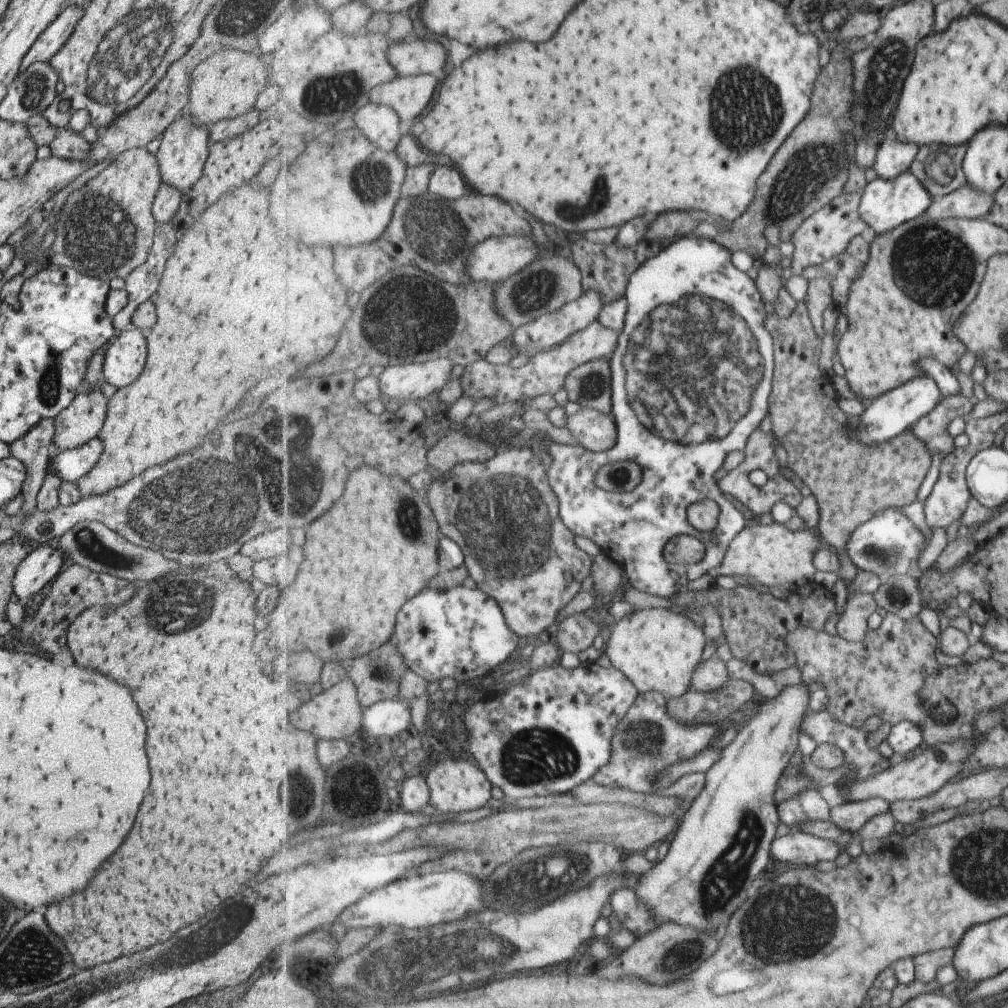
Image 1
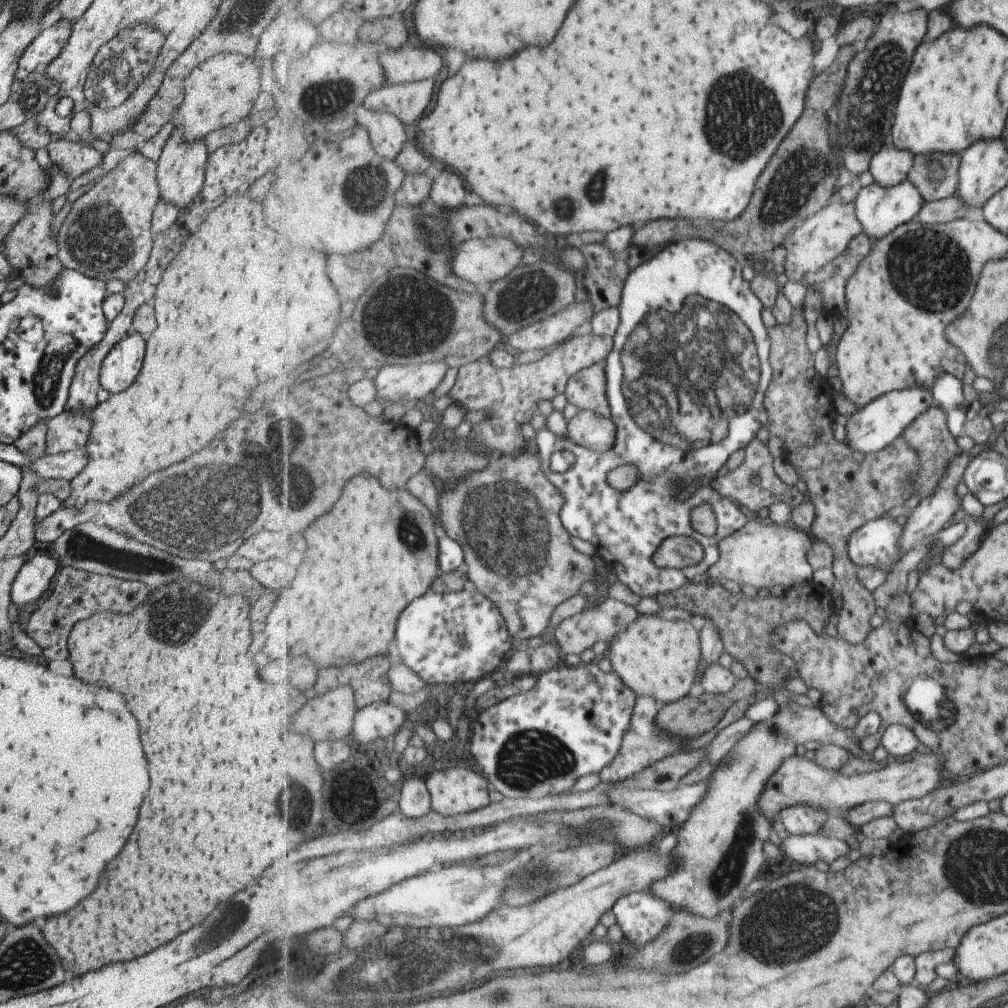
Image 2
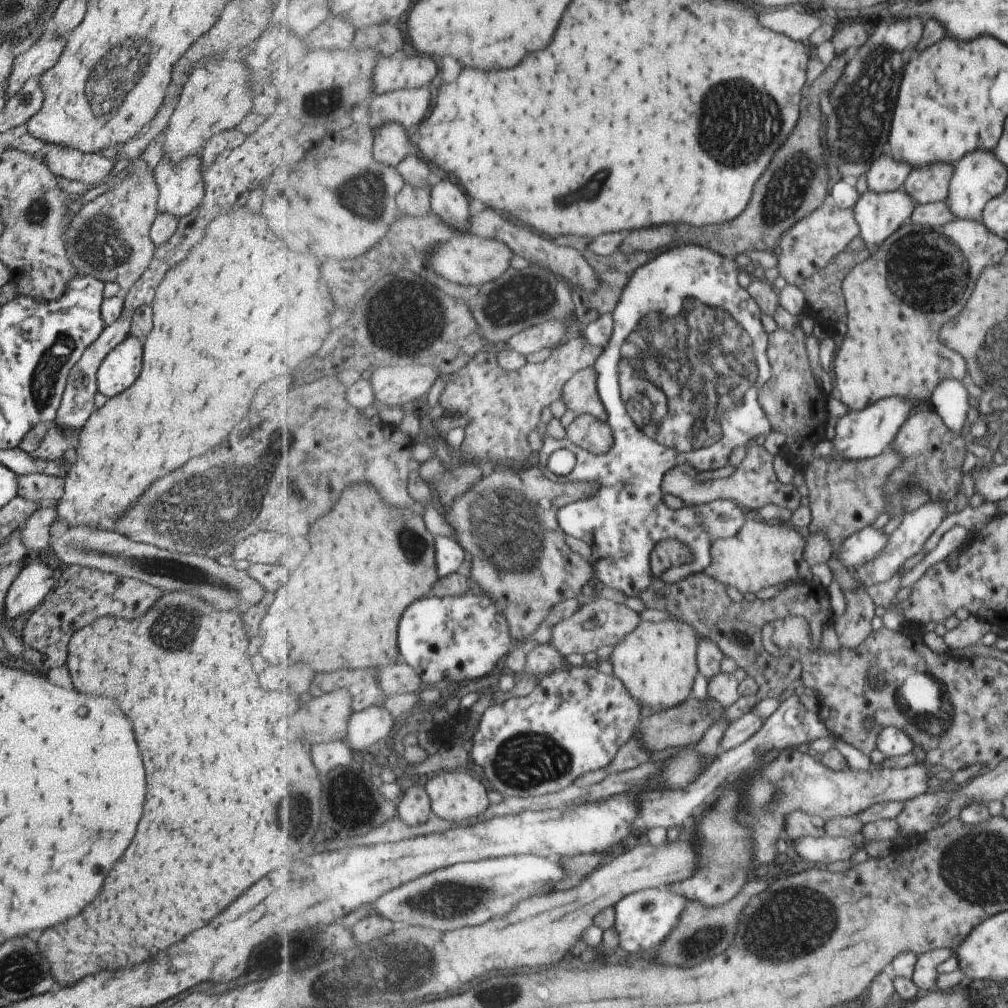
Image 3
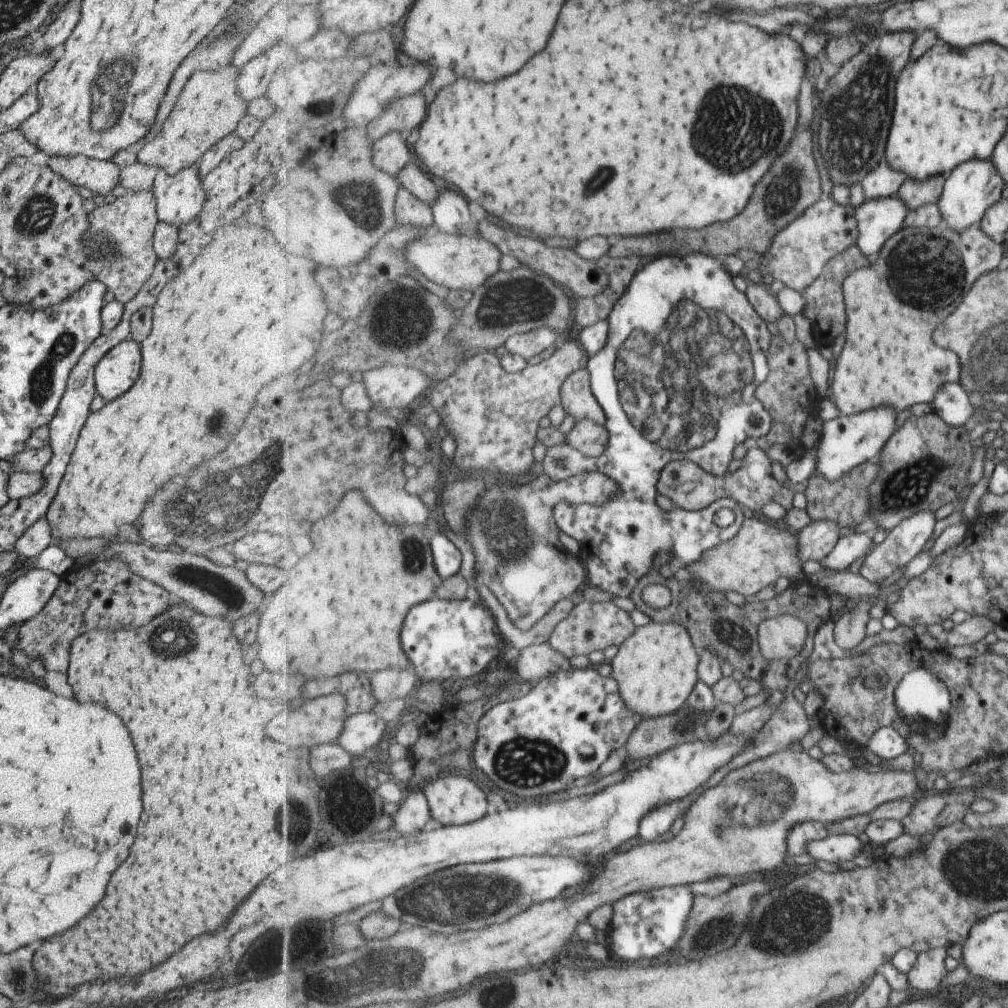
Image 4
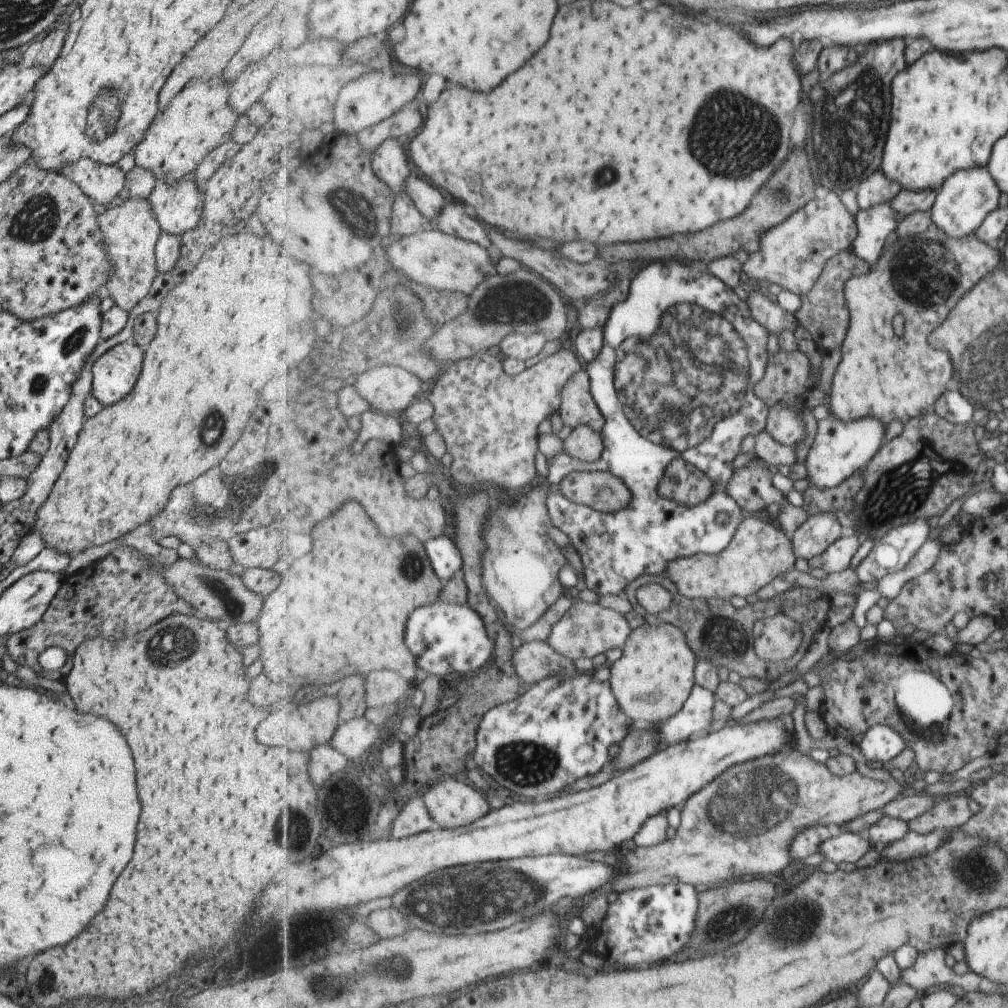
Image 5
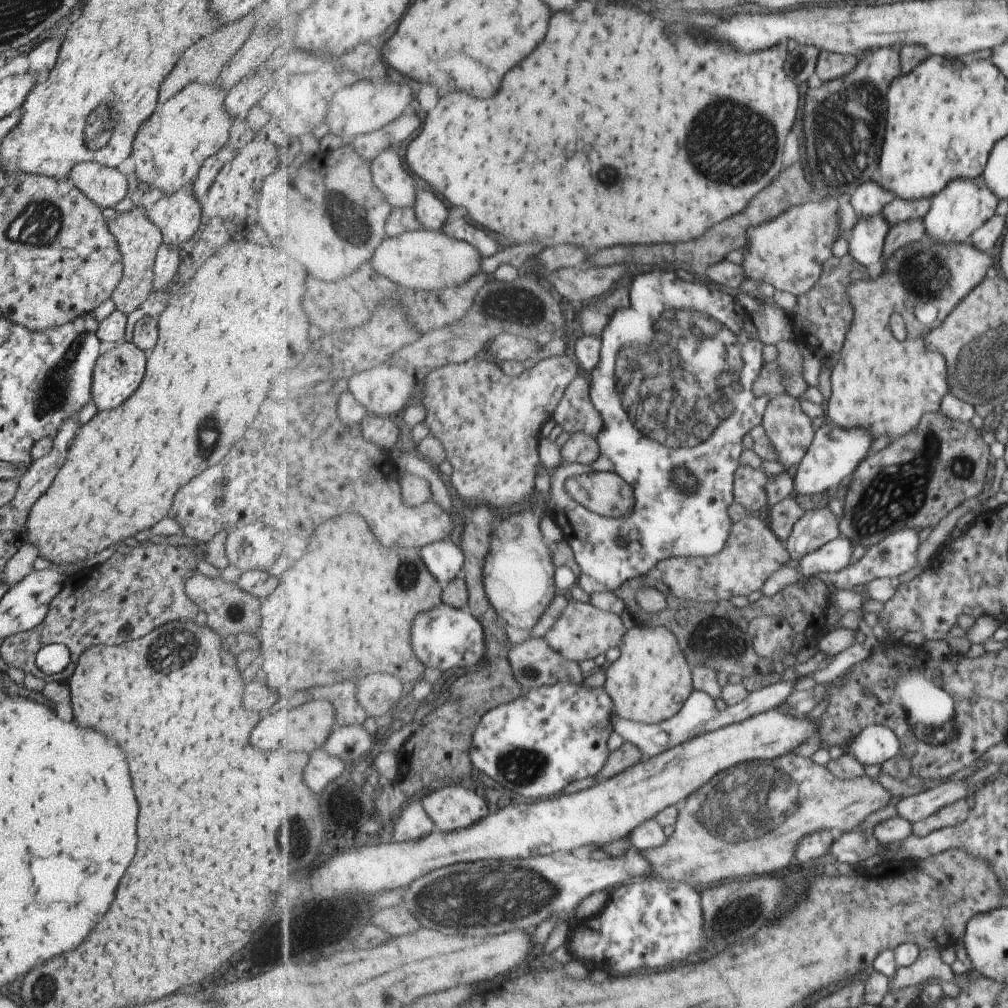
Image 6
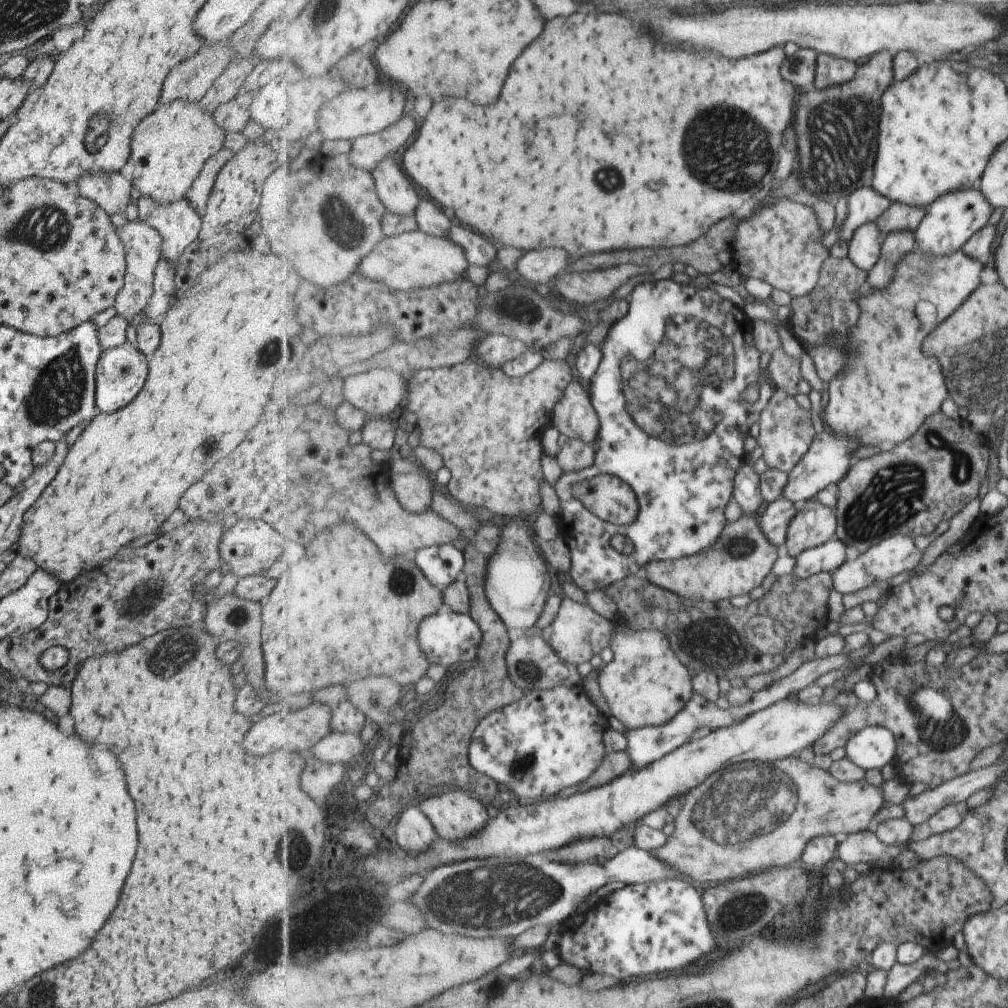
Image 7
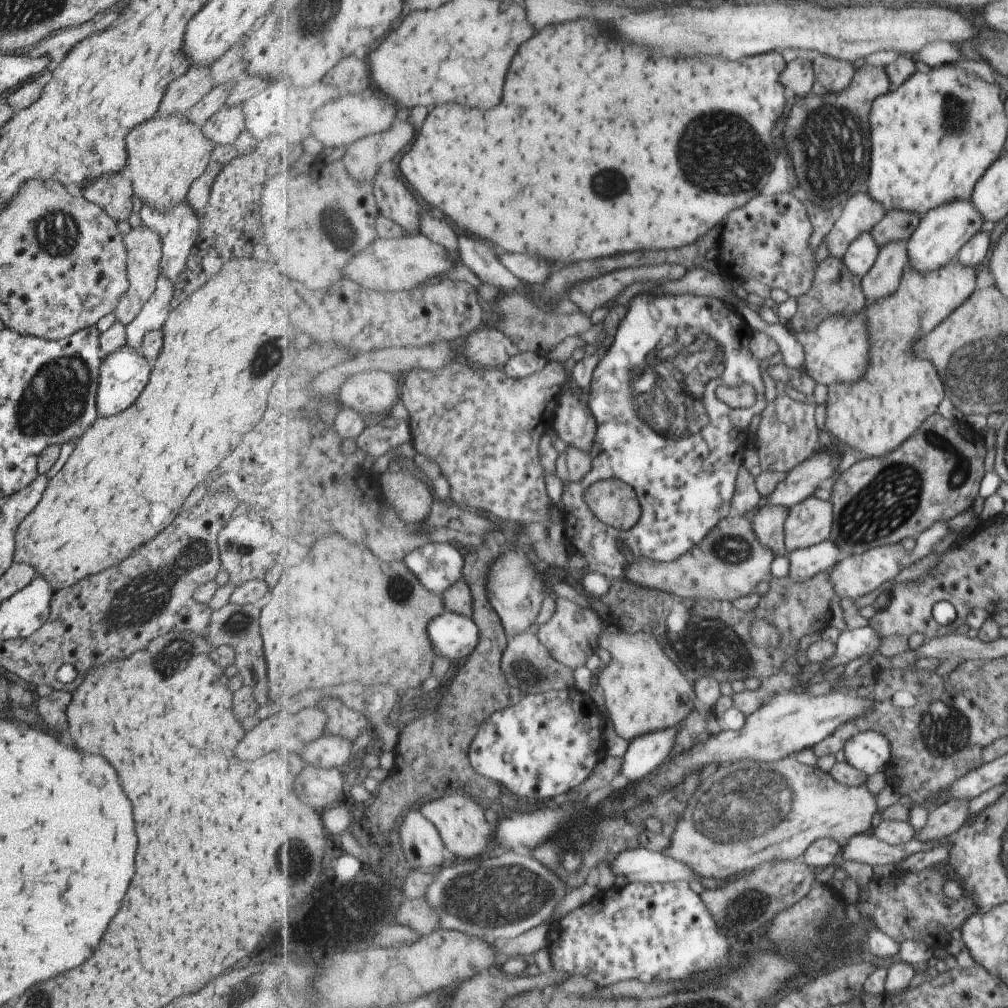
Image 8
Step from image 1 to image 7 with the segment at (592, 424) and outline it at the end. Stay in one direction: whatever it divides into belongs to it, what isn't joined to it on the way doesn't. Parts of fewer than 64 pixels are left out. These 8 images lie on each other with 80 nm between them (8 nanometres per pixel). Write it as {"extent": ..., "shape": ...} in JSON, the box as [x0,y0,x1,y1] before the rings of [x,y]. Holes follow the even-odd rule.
{"extent":[557,438,595,472],"shape":[[[580,438],[568,439],[562,446],[557,458],[563,472],[581,471],[595,464],[595,444],[585,442]]]}

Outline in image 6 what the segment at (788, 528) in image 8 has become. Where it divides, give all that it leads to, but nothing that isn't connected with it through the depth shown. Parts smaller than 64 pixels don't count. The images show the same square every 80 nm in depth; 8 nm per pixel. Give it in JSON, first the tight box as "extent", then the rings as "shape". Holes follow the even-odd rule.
{"extent":[785,506,841,561],"shape":[[[814,506],[813,510],[806,511],[803,518],[797,521],[791,536],[785,543],[792,558],[801,561],[804,556],[818,551],[822,546],[827,545],[828,542],[841,536],[840,520],[838,520],[837,516],[827,506],[822,506],[821,508]]]}

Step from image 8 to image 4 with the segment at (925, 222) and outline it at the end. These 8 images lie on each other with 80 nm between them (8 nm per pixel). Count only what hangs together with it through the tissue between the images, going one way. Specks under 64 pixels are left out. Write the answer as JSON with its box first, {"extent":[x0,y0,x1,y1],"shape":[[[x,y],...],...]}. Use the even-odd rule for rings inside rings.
{"extent":[938,159,1004,232],"shape":[[[973,159],[959,164],[947,174],[944,191],[938,202],[944,216],[944,227],[955,232],[979,225],[989,205],[1000,200],[1004,179],[990,159]]]}

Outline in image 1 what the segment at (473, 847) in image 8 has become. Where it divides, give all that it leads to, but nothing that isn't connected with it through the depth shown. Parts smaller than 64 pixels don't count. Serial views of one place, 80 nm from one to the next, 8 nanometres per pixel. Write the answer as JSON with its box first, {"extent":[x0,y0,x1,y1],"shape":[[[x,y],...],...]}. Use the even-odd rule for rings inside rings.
{"extent":[426,758,492,814],"shape":[[[435,758],[434,765],[426,778],[430,787],[430,804],[437,810],[438,814],[443,813],[465,813],[488,806],[491,800],[492,782],[481,770],[475,760],[465,758]]]}

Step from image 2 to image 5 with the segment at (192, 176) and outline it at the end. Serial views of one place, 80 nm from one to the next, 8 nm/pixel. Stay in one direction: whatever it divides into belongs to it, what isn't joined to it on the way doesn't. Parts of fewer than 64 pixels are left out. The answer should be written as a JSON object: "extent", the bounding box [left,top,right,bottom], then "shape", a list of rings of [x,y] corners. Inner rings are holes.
{"extent":[147,177,202,238],"shape":[[[192,177],[170,185],[163,179],[156,179],[147,200],[160,230],[177,238],[192,229],[202,213],[202,194]]]}

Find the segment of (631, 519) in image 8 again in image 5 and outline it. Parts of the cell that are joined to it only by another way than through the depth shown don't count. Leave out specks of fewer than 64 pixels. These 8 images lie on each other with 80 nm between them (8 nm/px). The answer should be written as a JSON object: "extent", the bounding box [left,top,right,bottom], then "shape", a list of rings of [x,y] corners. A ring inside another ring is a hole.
{"extent":[559,471,632,513],"shape":[[[607,471],[567,474],[559,484],[559,491],[573,503],[593,506],[605,513],[625,508],[632,499],[626,482]]]}

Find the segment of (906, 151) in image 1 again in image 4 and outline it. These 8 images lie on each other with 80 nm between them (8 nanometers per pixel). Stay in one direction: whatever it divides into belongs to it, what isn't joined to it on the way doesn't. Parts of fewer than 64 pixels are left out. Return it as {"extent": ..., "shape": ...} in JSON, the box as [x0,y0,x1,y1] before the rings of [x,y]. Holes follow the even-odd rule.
{"extent":[861,160,907,200],"shape":[[[885,160],[861,183],[865,200],[895,196],[907,179],[905,171],[894,169]]]}

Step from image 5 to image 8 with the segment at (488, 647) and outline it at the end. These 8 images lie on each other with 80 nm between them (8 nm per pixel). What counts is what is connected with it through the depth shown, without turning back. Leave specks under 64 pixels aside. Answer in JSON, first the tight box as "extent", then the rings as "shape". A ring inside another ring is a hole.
{"extent":[428,608,480,662],"shape":[[[446,608],[443,614],[436,616],[428,624],[428,635],[435,652],[450,662],[451,660],[469,658],[473,654],[473,650],[477,648],[480,641],[480,627],[468,615],[462,615]]]}

